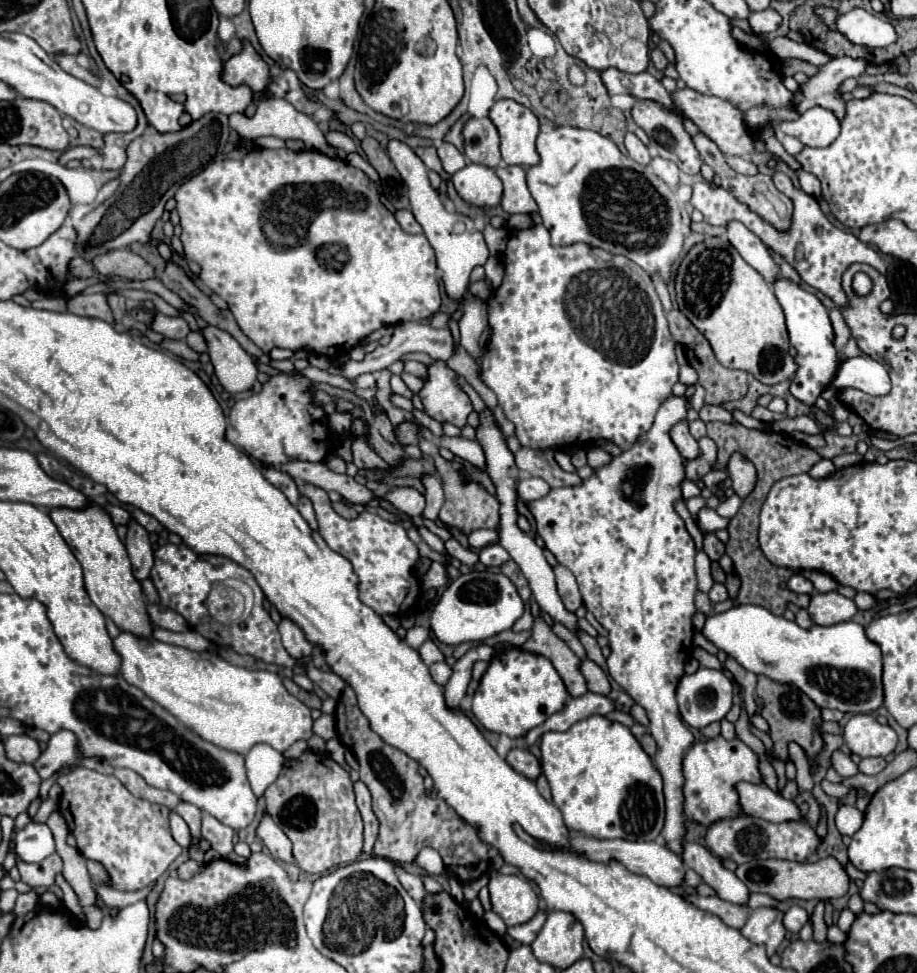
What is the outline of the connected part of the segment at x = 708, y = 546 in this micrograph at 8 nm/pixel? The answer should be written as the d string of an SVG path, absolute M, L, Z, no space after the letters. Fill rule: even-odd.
M707 534L703 540L703 550L709 554L711 560L719 560L725 554L725 544L715 534Z

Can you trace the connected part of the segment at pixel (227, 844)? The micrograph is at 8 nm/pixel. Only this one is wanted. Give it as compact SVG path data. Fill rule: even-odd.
M203 814L203 828L201 836L211 842L211 848L215 848L221 856L227 856L233 852L233 830L215 820L211 814Z

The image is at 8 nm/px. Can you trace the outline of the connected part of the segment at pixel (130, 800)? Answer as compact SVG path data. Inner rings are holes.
M75 768L69 774L61 774L57 784L63 788L59 798L59 812L63 814L69 832L77 840L77 850L89 858L101 862L117 890L141 890L155 882L171 862L183 852L183 848L173 840L169 830L169 810L159 804L151 804L147 800L135 798L115 776L103 776L99 772L91 772L89 768Z

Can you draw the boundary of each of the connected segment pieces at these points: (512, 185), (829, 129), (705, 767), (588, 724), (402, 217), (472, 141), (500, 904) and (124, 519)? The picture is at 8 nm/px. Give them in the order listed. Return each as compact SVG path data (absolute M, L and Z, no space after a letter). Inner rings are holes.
M505 166L495 168L495 174L503 182L503 196L501 196L501 208L509 214L531 214L537 210L537 204L533 196L529 194L527 182L525 182L525 170L521 166Z
M813 106L799 120L787 122L781 128L785 134L799 138L805 146L825 148L835 142L839 136L839 120L837 116L821 106Z
M723 736L697 742L689 748L689 752L683 758L683 774L685 774L685 814L687 818L699 822L699 824L713 824L715 820L723 820L727 816L739 814L739 804L735 804L735 780L761 780L757 754L743 744L741 740L725 740Z
M591 716L567 732L547 732L541 738L541 769L569 830L601 840L655 840L661 834L665 820L661 774L627 726Z
M397 210L395 218L397 218L397 222L401 224L401 228L405 232L409 232L409 234L419 234L421 232L421 226L417 224L415 216L411 214L411 210Z
M469 118L463 124L463 148L475 164L495 168L501 162L499 134L489 118Z
M493 874L487 888L491 894L493 912L499 914L507 926L523 924L531 920L539 910L539 898L525 878Z
M105 504L103 510L111 516L111 520L113 520L113 524L115 525L126 525L129 522L129 518L131 518L131 514L125 508L121 508L121 506Z

